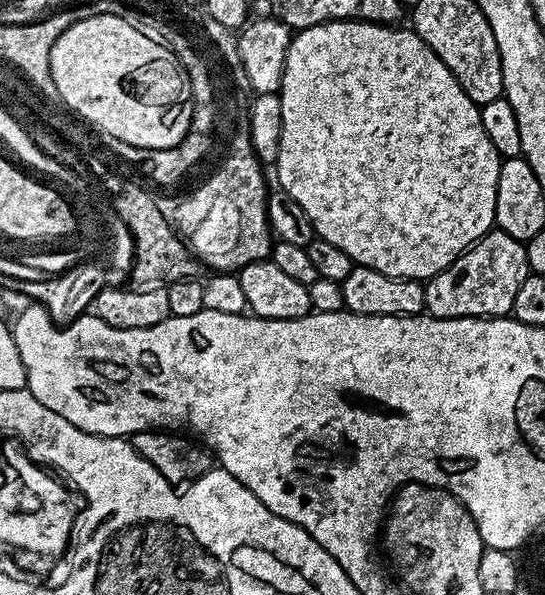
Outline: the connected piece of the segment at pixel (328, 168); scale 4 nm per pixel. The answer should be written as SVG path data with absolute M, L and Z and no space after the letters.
M326 21L308 29L300 29L292 36L289 43L289 51L285 55L285 71L283 72L281 87L278 91L279 98L281 99L281 139L279 140L279 160L275 162L273 169L274 172L279 172L278 188L284 189L289 195L293 195L293 199L297 199L297 203L301 203L302 209L305 210L305 215L309 215L309 219L315 228L315 236L333 243L333 247L341 247L341 251L345 251L345 255L349 255L355 265L364 265L373 271L381 271L381 275L404 277L410 281L426 283L432 277L436 277L441 271L445 271L445 267L453 264L464 251L470 249L486 233L491 232L495 225L497 179L499 178L501 158L493 147L493 143L489 143L489 135L485 135L485 127L481 127L480 106L475 105L473 99L469 99L469 95L465 95L465 91L461 87L461 83L457 83L453 71L449 71L449 67L445 67L445 63L441 63L441 59L437 59L435 52L415 34L414 29L410 27L399 28L403 27L375 25L372 21Z

